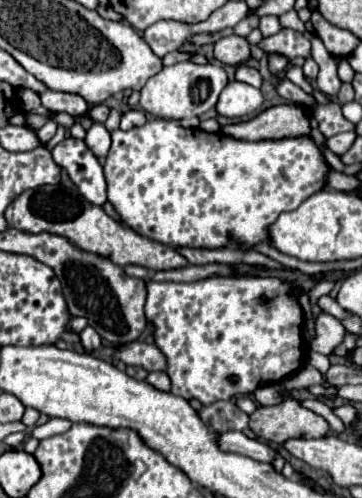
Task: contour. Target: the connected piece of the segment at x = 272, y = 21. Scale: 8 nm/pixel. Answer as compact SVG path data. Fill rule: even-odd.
M263 16L259 20L259 30L263 32L263 36L271 36L271 34L277 34L281 30L281 24L279 24L279 18L277 16Z

